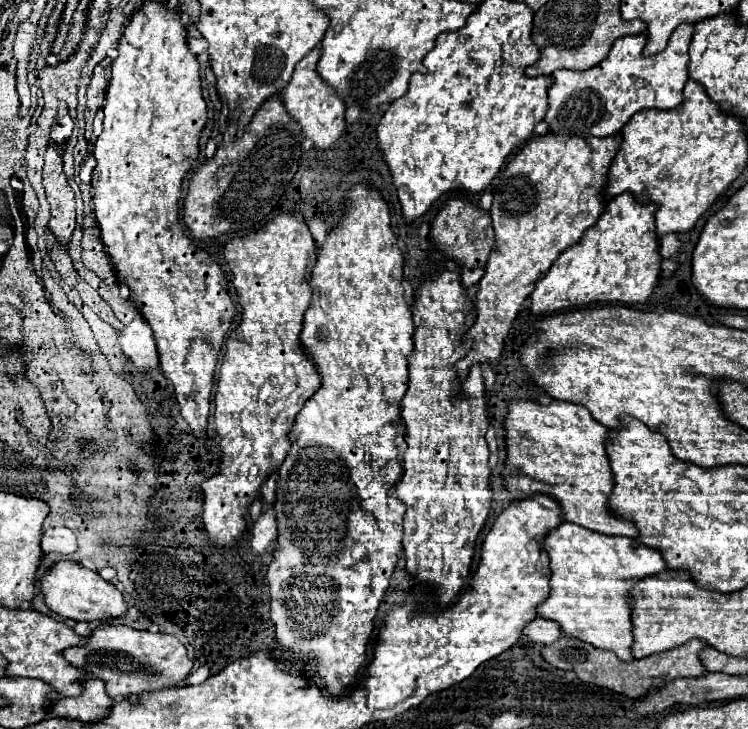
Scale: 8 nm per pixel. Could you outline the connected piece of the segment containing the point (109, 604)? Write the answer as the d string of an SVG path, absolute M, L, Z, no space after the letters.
M58 562L54 564L42 578L42 594L46 598L46 604L52 612L66 620L76 622L104 622L110 618L120 618L128 612L128 604L124 602L124 596L118 592L118 588L106 580L102 580L96 572L80 566L78 562Z

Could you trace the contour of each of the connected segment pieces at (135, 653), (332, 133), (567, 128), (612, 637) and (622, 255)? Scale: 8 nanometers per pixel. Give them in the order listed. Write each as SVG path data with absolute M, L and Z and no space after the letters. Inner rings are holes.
M104 624L96 628L86 646L64 650L64 658L76 668L82 668L88 676L104 680L112 700L128 698L130 702L136 702L142 692L182 686L192 670L192 660L188 658L186 646L176 636L142 632L124 624Z
M316 46L308 56L304 56L296 64L292 80L282 90L282 100L284 100L288 114L292 114L292 118L296 118L300 122L304 136L310 138L316 148L328 148L344 132L344 126L346 126L344 110L346 110L346 106L344 106L342 98L336 94L336 90L320 78L318 70L316 70L320 56L322 56L322 48Z
M684 23L676 28L668 40L666 50L662 50L660 54L654 54L652 58L644 56L642 50L646 46L646 36L638 34L638 36L624 36L618 38L608 56L588 68L588 70L556 70L552 72L554 84L550 86L548 92L548 114L546 114L546 122L550 124L550 132L560 132L566 136L612 136L616 132L622 130L622 126L638 112L638 110L646 110L646 108L676 108L682 102L682 88L688 82L688 64L689 44L694 32L694 25Z
M562 522L556 530L550 530L544 538L542 548L550 558L550 596L536 608L536 614L552 620L560 626L560 630L572 638L580 638L594 648L612 650L620 660L630 662L630 646L632 646L632 622L630 622L630 604L628 604L628 590L636 582L646 576L658 574L666 570L664 560L656 550L648 550L646 546L632 548L630 538L624 536L606 536L600 532L592 532L588 528L580 528L572 522Z
M630 192L612 198L598 222L576 244L566 248L536 284L530 306L532 314L548 315L594 302L645 303L656 286L662 262L654 224L656 210L658 206L638 204Z

